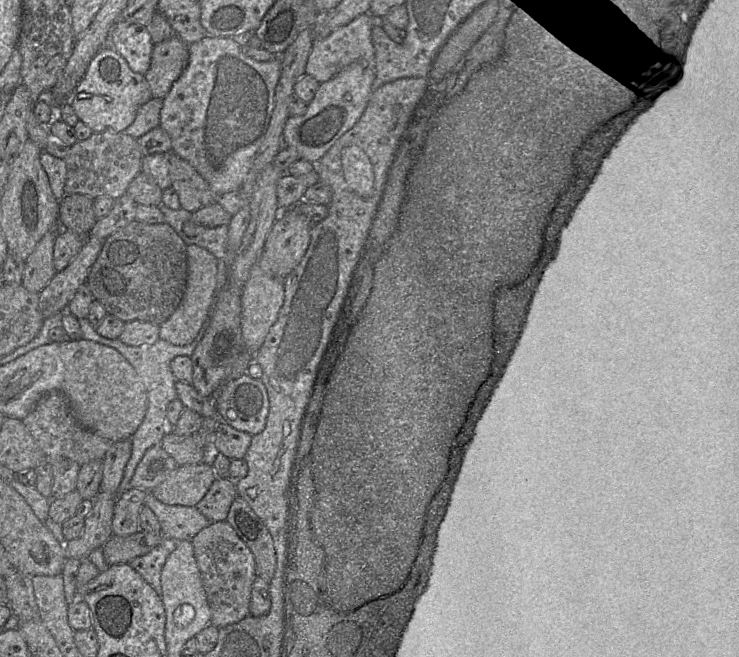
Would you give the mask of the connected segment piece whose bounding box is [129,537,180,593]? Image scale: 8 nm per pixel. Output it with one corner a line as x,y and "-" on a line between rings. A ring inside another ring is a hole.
164,537
149,553
133,559
129,564
155,590
162,593
161,574
163,567
177,548
180,540

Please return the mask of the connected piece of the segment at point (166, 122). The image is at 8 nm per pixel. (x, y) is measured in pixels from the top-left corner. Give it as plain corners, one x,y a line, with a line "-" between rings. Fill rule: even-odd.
206,36
198,42
189,45
189,62
187,67
182,72
181,76
173,83
170,91
163,99
163,106
160,112
160,127
165,130
172,143
172,152
186,160
196,171
204,178
208,183
211,190
217,195
217,197
230,192
235,189
239,189
250,171
256,153
259,150
267,129
270,124
270,120
275,108
275,89
280,78
281,73
281,59
276,57
270,61
257,61
247,56
243,48
240,47
232,37
211,37

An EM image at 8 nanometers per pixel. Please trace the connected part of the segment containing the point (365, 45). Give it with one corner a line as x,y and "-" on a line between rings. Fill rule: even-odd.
369,12
363,13
350,23
334,30
327,37
314,40
305,73
322,83
334,77
353,62
360,61
374,67
375,49
372,42
372,30
375,24
376,19

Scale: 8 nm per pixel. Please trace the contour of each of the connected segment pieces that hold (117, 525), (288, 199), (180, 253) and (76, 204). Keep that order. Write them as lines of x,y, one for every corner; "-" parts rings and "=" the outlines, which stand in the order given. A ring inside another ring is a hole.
128,488
117,495
112,521
112,531
117,536
129,536
140,531
140,510
148,492
=
315,170
301,176
282,174
277,182
277,200
280,209
288,209
303,200
305,191
319,181
=
133,220
104,240
103,247
92,265
87,285
94,297
106,309
124,323
132,320
163,324
182,301
187,282
187,244
167,223
148,224
=
82,194
64,196
58,206
58,225
86,237
97,222
94,199

